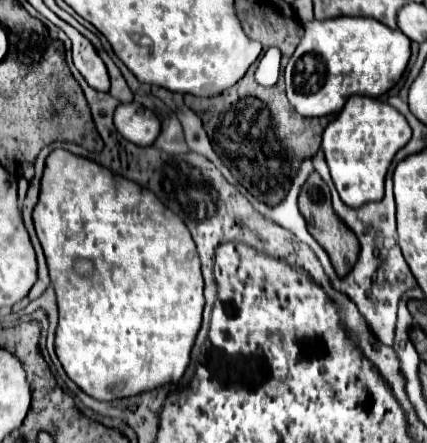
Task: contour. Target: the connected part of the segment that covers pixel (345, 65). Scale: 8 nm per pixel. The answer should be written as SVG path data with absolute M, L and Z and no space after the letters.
M335 17L327 21L305 23L305 35L285 67L287 99L303 117L323 117L339 113L351 95L381 97L403 75L411 57L411 41L397 29L389 29L371 17Z

